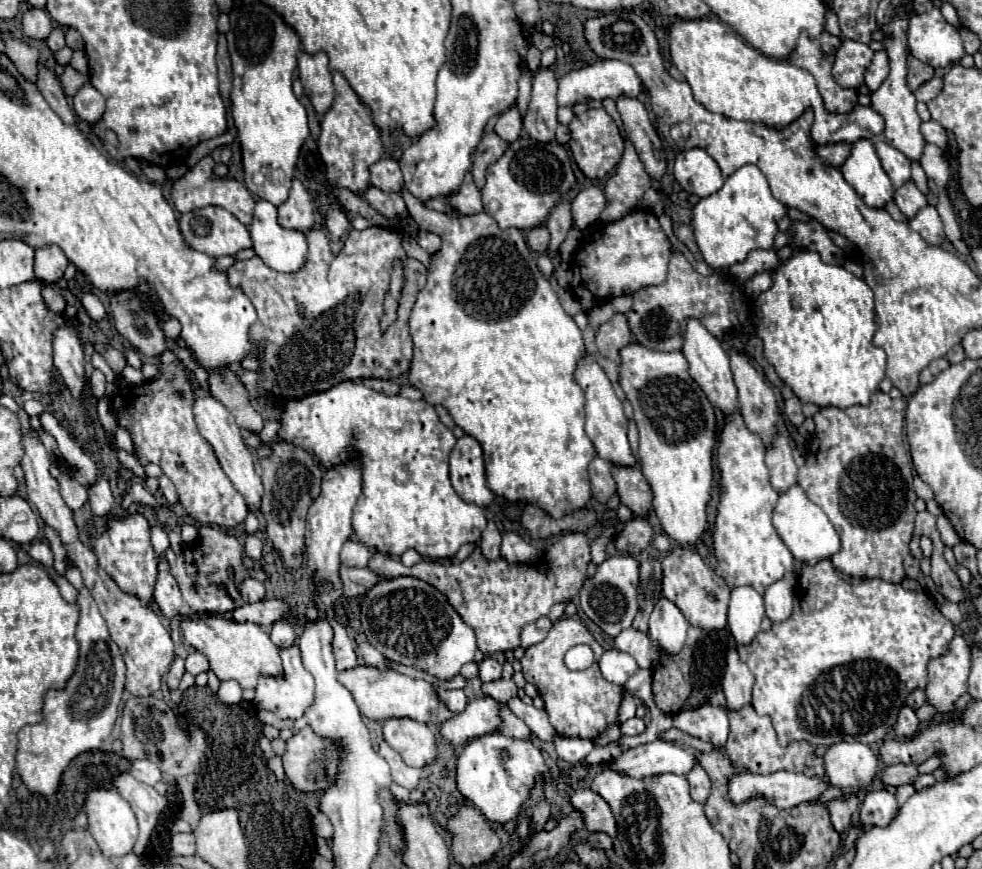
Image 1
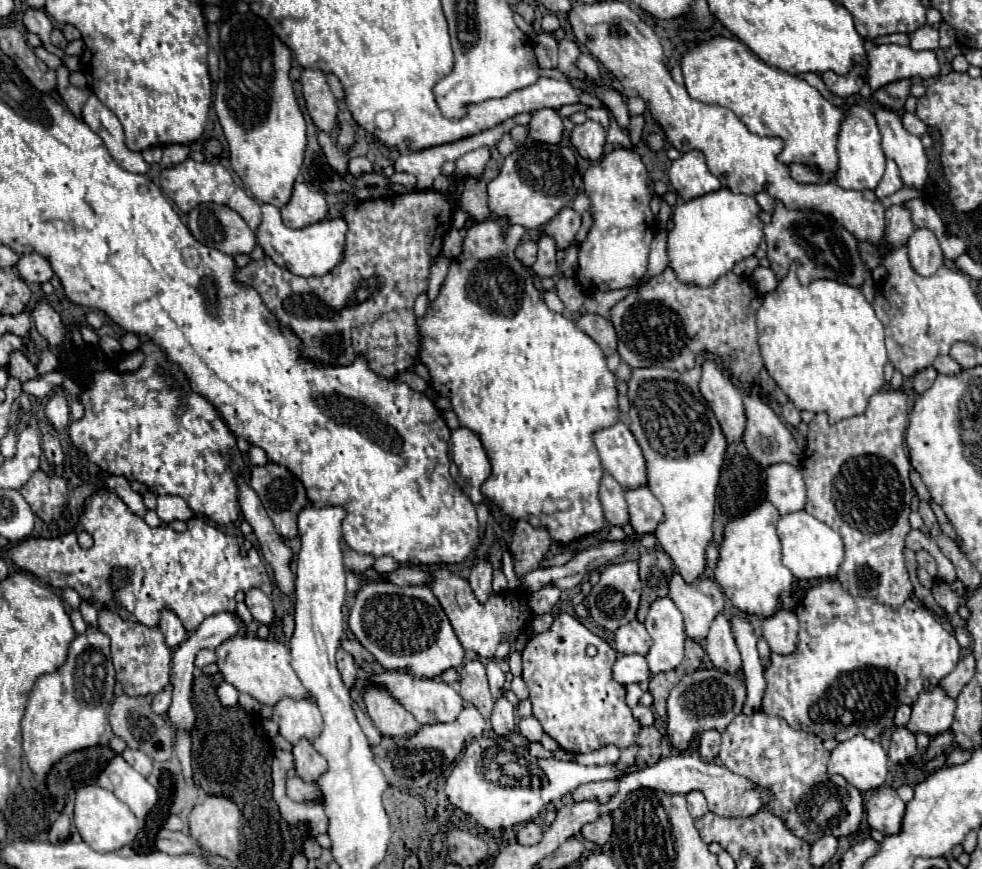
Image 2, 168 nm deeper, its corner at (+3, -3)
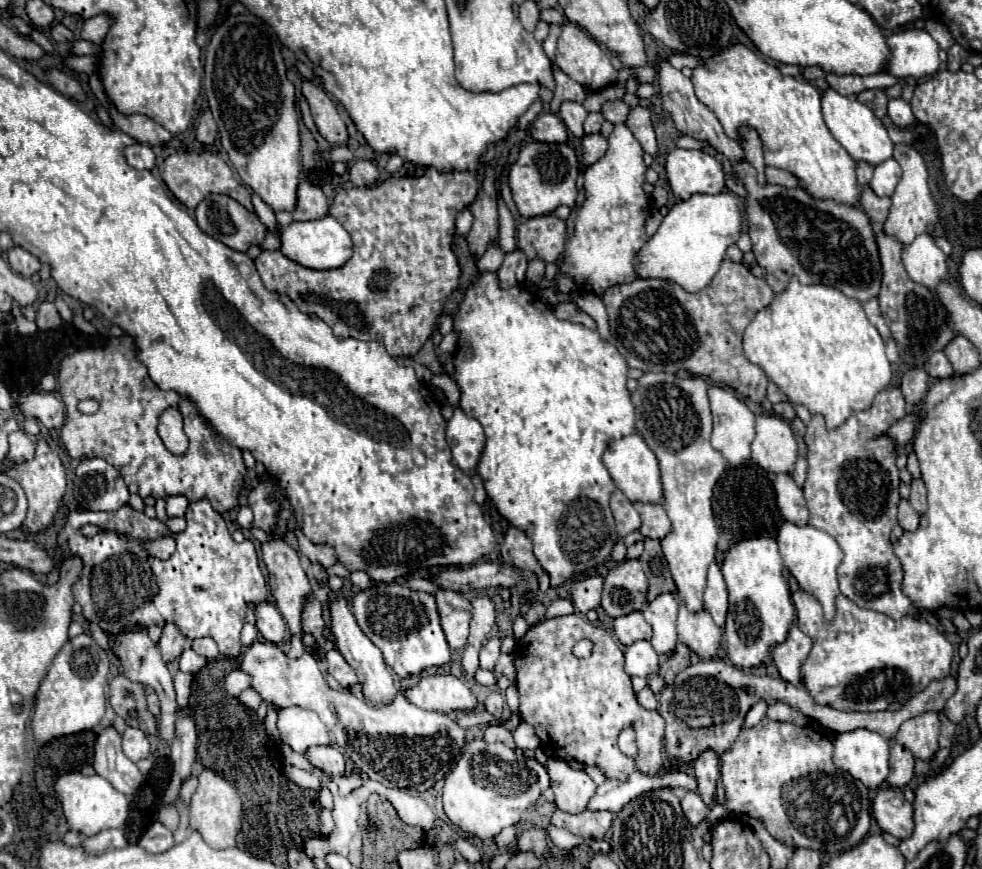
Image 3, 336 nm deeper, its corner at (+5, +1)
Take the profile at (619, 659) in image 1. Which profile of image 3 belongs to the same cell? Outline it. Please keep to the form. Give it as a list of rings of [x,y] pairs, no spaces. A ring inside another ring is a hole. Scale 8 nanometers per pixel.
[[[638,640],[632,646],[628,646],[624,652],[624,658],[626,658],[624,668],[630,676],[648,678],[650,674],[658,672],[658,668],[660,668],[658,666],[660,656],[656,654],[656,650],[652,648],[652,644],[648,640]]]

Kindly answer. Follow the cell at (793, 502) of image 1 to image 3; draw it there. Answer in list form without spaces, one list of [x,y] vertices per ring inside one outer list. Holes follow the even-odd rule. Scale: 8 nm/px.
[[[784,522],[778,530],[778,546],[784,560],[786,570],[796,578],[800,588],[808,594],[812,594],[824,608],[824,618],[832,622],[836,614],[836,596],[838,596],[838,580],[836,580],[836,568],[842,562],[842,550],[836,544],[832,536],[828,536],[822,530],[816,530],[812,526],[796,526],[792,522]]]

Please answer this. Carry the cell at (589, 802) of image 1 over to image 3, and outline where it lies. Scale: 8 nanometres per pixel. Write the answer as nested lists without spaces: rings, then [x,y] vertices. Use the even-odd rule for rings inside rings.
[[[556,810],[552,814],[550,822],[554,826],[558,826],[558,828],[566,828],[568,832],[572,832],[576,836],[600,840],[610,830],[612,818],[614,818],[612,812],[592,812],[592,810],[586,810],[582,814],[566,814],[566,812]]]

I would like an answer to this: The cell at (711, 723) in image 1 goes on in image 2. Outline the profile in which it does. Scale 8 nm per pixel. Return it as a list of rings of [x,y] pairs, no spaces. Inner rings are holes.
[[[706,730],[700,734],[700,756],[706,760],[714,760],[720,750],[720,732]]]

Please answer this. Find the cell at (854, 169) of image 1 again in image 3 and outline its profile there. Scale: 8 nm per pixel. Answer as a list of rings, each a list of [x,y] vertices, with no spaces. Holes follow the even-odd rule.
[[[830,86],[822,92],[822,116],[832,132],[832,136],[848,150],[848,154],[854,160],[868,160],[872,164],[880,164],[888,158],[892,158],[892,140],[882,126],[882,122],[864,106],[856,100],[856,96],[840,96],[836,90]]]

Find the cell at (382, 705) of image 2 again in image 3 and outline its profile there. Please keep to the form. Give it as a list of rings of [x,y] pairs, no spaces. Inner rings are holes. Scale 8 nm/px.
[[[332,592],[332,600],[330,600],[330,632],[334,636],[334,642],[336,642],[336,648],[340,650],[340,654],[346,658],[346,662],[354,668],[354,672],[358,674],[358,680],[362,684],[362,690],[364,690],[364,696],[372,702],[382,702],[382,704],[388,704],[394,700],[396,696],[396,686],[394,686],[394,680],[392,680],[392,674],[390,674],[390,668],[386,666],[384,658],[382,658],[382,652],[368,640],[368,636],[360,630],[354,614],[352,614],[352,608],[348,604],[348,600],[340,594],[340,592]]]

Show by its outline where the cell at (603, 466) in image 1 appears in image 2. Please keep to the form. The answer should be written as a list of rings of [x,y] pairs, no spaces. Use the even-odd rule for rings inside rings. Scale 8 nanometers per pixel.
[[[604,474],[600,482],[600,502],[604,508],[604,516],[608,524],[622,526],[628,522],[628,510],[626,510],[626,500],[624,500],[624,488],[610,476]]]

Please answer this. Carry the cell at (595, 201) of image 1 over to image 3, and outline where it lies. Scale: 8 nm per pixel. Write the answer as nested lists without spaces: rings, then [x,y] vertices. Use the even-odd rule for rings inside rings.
[[[546,214],[524,220],[518,226],[518,248],[528,256],[528,260],[540,258],[546,264],[556,262],[564,252],[566,240],[566,222]],[[530,248],[534,252],[530,252]]]

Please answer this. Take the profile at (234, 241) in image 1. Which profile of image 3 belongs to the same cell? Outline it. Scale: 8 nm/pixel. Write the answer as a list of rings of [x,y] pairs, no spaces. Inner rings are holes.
[[[222,194],[206,196],[198,204],[198,208],[196,208],[196,222],[206,234],[210,234],[212,238],[224,242],[228,248],[238,250],[238,252],[246,252],[250,246],[262,244],[262,240],[266,236],[266,226],[260,222],[260,218],[254,212],[246,210],[242,204],[238,204],[230,196],[222,196]]]

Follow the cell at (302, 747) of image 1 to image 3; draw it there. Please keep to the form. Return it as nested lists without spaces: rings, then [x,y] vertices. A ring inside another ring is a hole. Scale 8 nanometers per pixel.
[[[314,746],[314,748],[308,750],[306,756],[320,770],[324,770],[332,776],[344,776],[346,758],[338,750],[334,750],[332,746]]]

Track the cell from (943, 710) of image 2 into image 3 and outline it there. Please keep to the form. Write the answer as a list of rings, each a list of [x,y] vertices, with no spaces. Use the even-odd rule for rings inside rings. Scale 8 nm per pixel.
[[[926,712],[912,720],[906,720],[896,732],[894,740],[908,748],[914,758],[930,760],[938,750],[940,718],[938,712]]]

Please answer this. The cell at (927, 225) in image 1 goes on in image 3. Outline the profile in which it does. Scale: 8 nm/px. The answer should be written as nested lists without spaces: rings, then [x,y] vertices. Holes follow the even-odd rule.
[[[928,234],[916,236],[914,242],[902,250],[902,262],[908,276],[926,288],[936,288],[948,274],[946,254]]]

